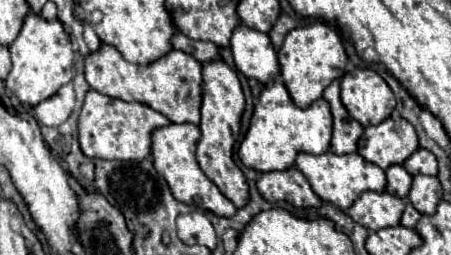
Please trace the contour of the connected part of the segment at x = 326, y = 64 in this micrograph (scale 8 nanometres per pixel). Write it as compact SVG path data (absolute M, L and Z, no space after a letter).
M311 24L299 26L291 30L279 50L279 64L281 64L281 78L299 108L311 106L311 102L319 100L323 90L337 78L345 74L347 52L339 34L329 28L327 24Z

